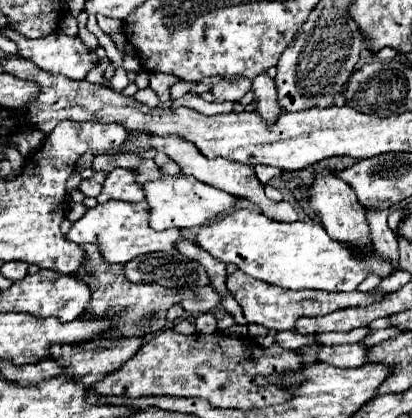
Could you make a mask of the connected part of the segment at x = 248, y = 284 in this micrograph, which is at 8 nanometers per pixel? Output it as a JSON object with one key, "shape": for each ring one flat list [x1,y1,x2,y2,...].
{"shape":[[236,270,226,278,226,286,236,298,236,302,242,306,242,312,250,324,262,324,268,330,292,330,294,322,302,316,324,316,334,310,348,307,369,306,380,302,386,294,364,293,358,290,352,292,328,292,323,290,282,290,280,286,270,286,266,282,258,282,256,278,250,278,248,274,242,274,242,270]]}

